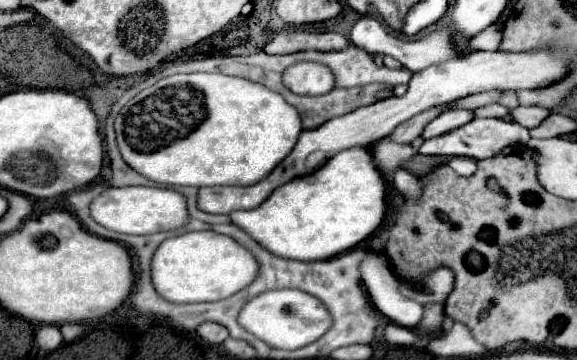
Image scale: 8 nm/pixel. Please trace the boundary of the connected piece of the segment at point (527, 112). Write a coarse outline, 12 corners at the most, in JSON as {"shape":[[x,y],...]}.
{"shape":[[545,107],[511,109],[513,121],[527,129],[551,115]]}

